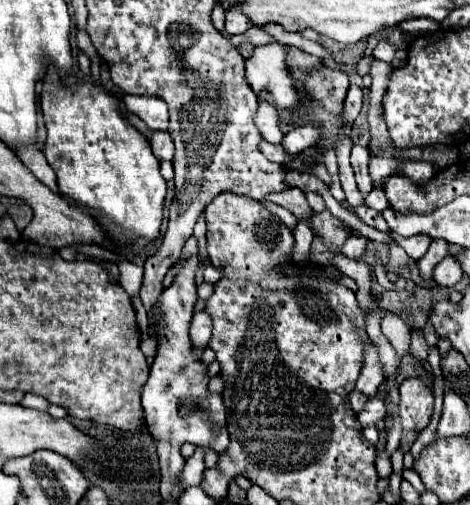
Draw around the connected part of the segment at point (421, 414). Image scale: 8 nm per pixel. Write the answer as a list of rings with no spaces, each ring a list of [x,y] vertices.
[[[406,379],[402,381],[400,389],[400,423],[402,423],[402,453],[408,453],[418,433],[430,423],[434,395],[432,389],[426,387],[420,379]]]

